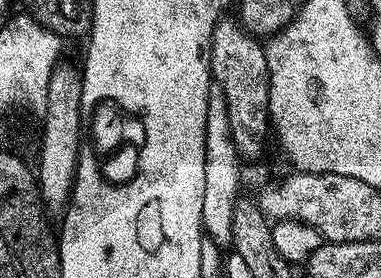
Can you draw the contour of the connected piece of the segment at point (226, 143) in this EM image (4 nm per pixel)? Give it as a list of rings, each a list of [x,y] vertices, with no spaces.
[[[213,84],[206,103],[206,192],[202,198],[203,234],[222,251],[232,244],[234,231],[234,211],[238,204],[241,182],[242,158],[237,155],[230,135],[229,119],[226,115],[226,99],[222,87]]]

